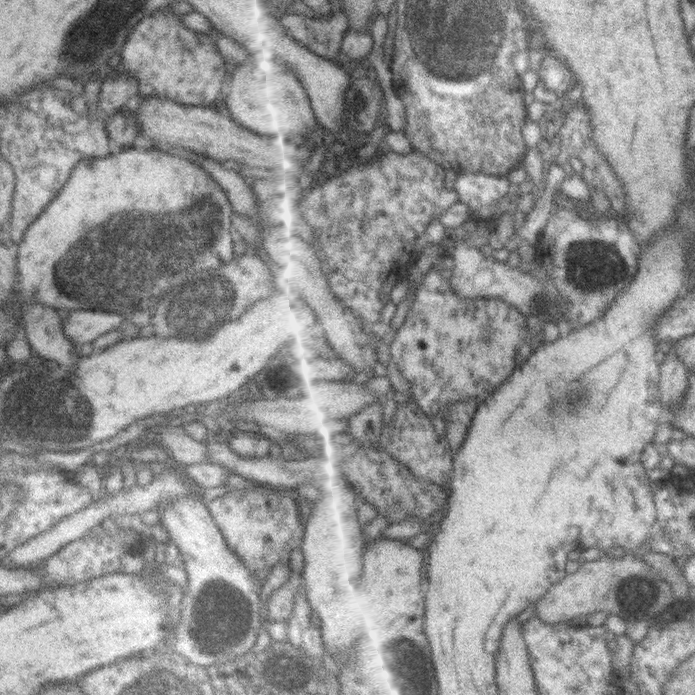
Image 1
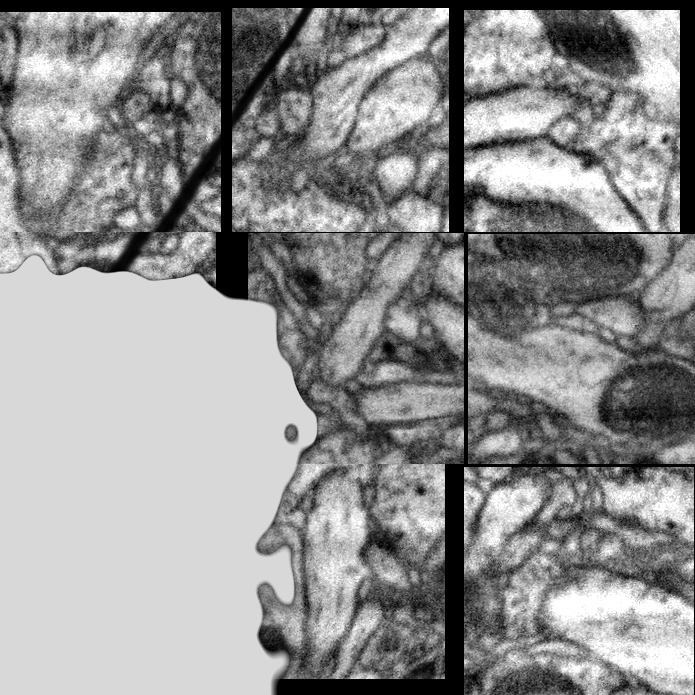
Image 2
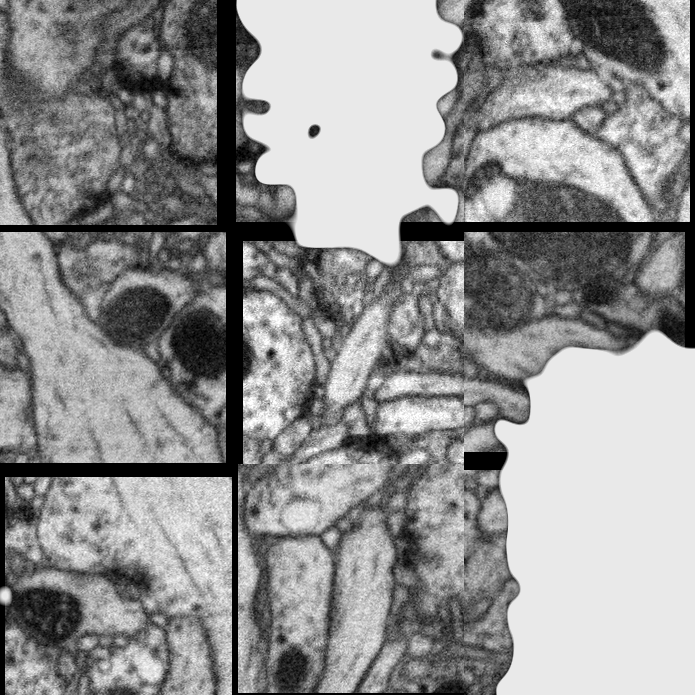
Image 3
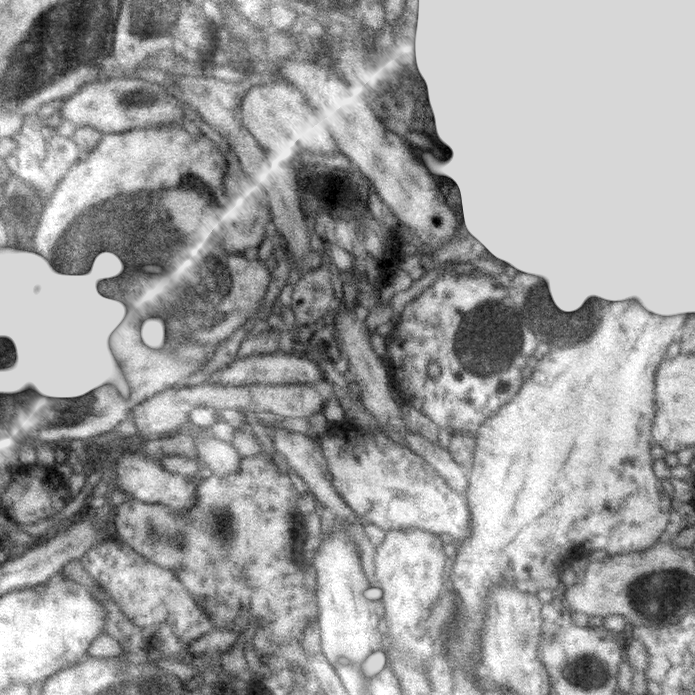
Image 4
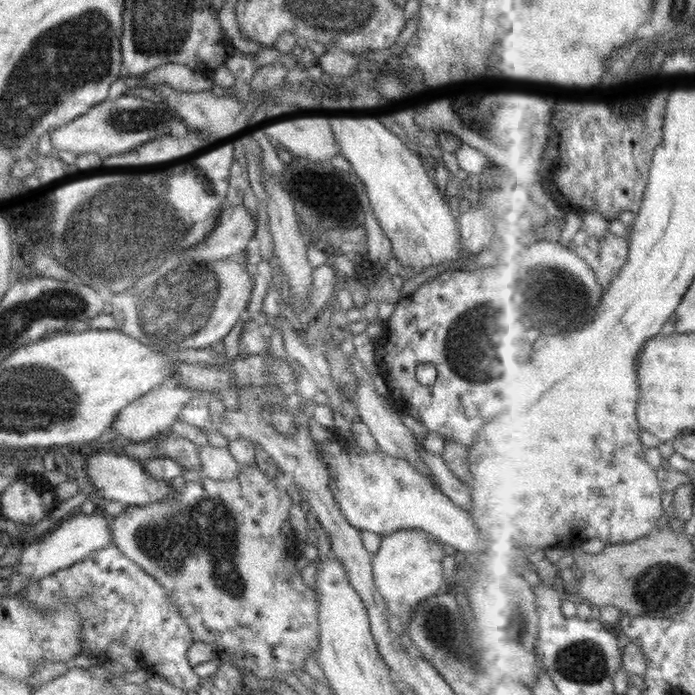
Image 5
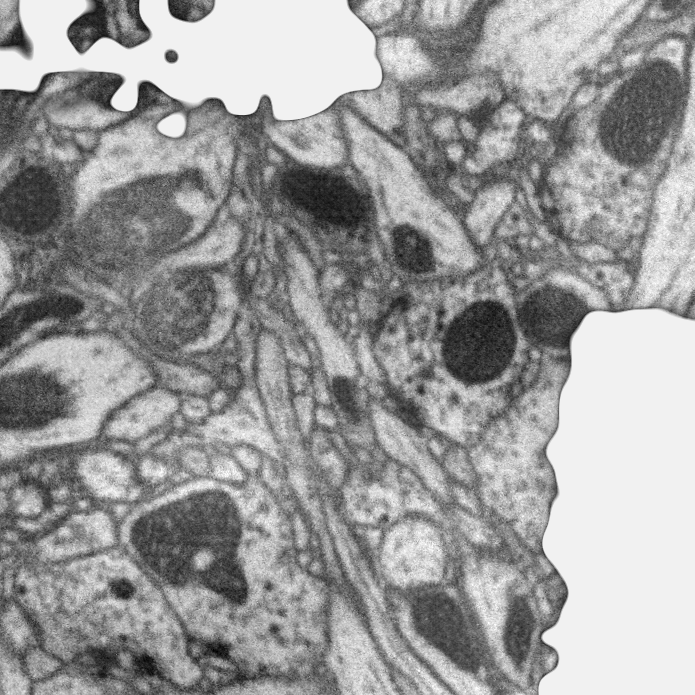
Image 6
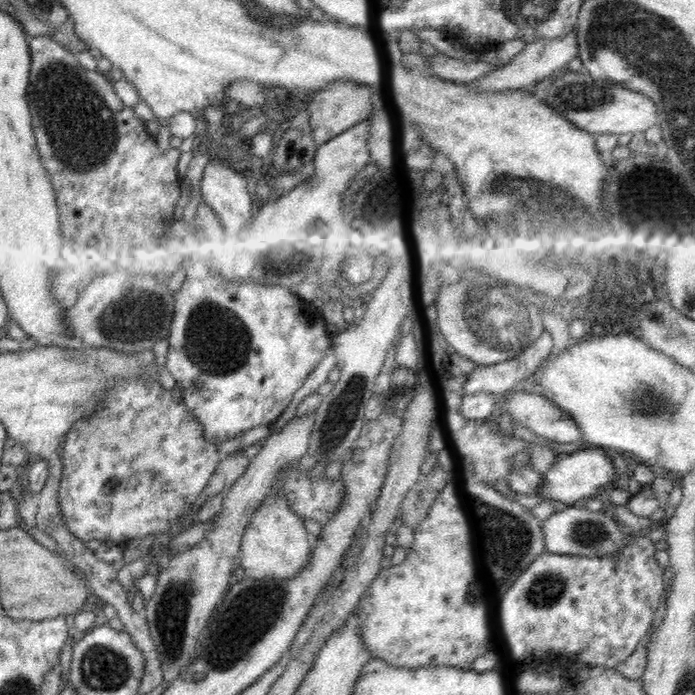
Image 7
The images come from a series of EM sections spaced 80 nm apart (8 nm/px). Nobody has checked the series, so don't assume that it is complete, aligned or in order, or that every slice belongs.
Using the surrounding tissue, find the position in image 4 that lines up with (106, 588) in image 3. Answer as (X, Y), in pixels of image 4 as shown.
(598, 571)

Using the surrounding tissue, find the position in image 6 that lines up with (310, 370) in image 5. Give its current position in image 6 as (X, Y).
(312, 372)

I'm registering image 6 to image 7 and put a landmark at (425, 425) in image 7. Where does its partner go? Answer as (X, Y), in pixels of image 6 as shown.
(278, 429)

